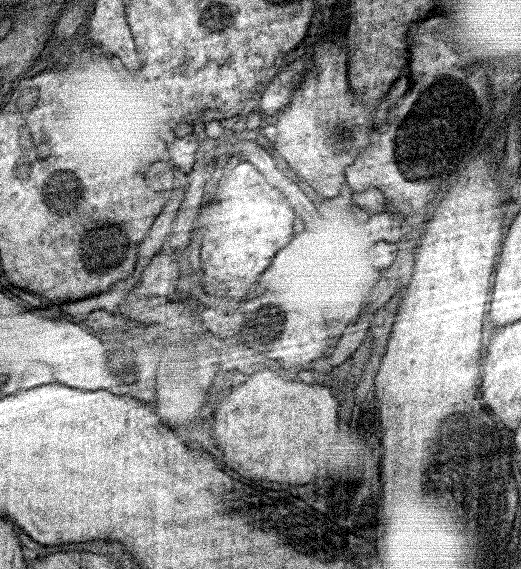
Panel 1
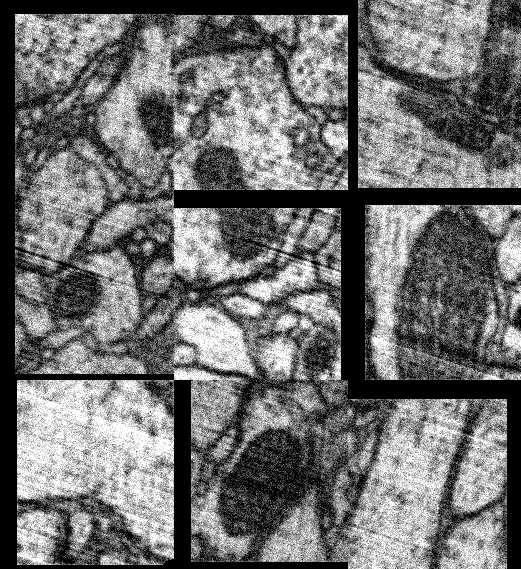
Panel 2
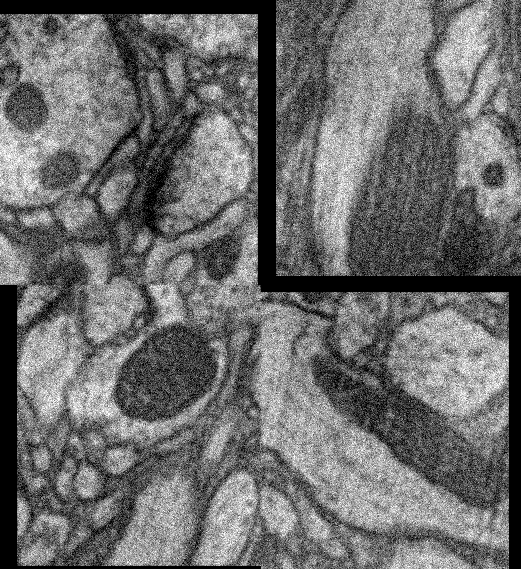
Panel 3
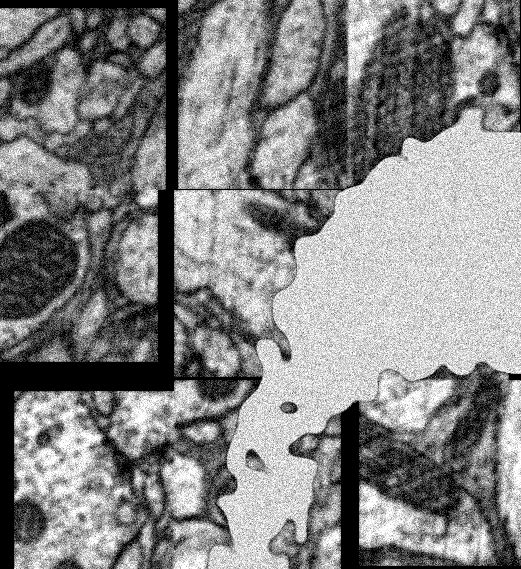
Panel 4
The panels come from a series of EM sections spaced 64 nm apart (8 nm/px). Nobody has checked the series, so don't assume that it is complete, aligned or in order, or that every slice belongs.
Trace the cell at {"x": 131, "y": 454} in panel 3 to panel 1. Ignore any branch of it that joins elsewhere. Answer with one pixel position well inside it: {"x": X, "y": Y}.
{"x": 382, "y": 228}

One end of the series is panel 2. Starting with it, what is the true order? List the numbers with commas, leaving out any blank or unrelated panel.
2, 1, 4, 3

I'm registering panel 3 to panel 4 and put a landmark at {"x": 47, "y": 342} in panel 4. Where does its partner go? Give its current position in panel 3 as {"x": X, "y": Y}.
{"x": 178, "y": 447}

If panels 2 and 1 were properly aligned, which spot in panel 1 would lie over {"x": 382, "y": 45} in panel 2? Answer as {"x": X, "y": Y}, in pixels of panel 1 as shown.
{"x": 231, "y": 454}

